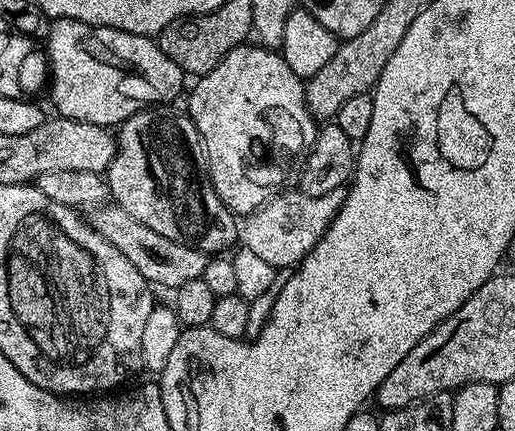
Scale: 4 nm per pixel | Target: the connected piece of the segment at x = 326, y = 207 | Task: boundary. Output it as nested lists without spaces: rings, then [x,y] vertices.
[[[345,188],[328,191],[328,195],[319,197],[304,195],[301,191],[290,192],[283,191],[277,197],[270,198],[261,209],[249,214],[247,221],[250,222],[244,225],[245,247],[278,271],[282,271],[285,265],[297,266],[310,254],[346,198]]]

